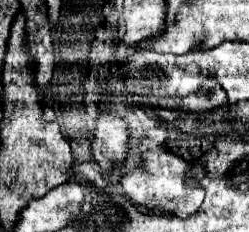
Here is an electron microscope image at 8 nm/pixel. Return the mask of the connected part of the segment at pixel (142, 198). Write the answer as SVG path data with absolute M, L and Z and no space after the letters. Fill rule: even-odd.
M162 148L160 152L148 152L148 154L144 154L144 158L148 160L146 162L146 172L134 170L126 178L122 178L120 184L124 188L124 194L132 202L146 206L148 210L160 208L160 210L172 212L174 216L194 214L204 200L204 190L200 186L188 186L186 188L186 172L190 168L190 162L182 160L178 154L172 154L168 148ZM154 160L158 160L158 162L154 162Z

